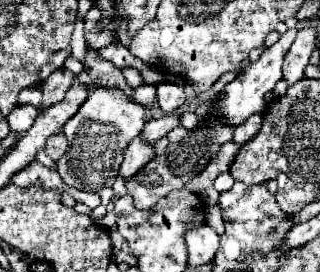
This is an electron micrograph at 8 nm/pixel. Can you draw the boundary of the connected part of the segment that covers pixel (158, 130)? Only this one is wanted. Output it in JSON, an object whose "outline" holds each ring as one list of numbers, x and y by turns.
{"outline":[[166,114,158,120,148,120,142,130,142,136,146,136,146,140,156,144,162,136,166,136,172,128,176,128,176,124,180,124,180,114]]}

